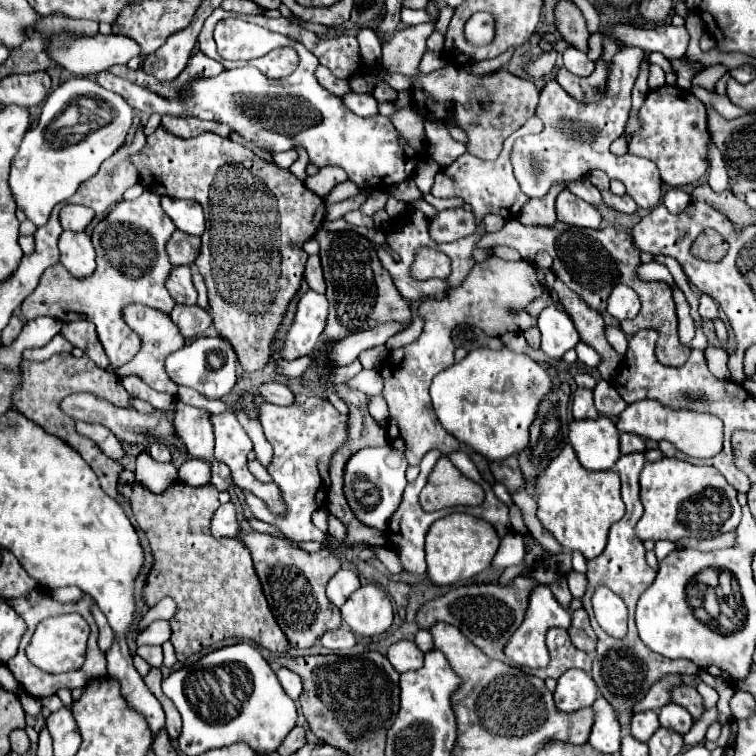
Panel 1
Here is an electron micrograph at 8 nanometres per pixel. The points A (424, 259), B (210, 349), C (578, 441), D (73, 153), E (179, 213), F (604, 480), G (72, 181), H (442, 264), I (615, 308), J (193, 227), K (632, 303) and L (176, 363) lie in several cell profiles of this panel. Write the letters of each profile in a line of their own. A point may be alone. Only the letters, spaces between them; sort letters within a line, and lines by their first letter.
A H
B L
C
D G
E J
F
I K

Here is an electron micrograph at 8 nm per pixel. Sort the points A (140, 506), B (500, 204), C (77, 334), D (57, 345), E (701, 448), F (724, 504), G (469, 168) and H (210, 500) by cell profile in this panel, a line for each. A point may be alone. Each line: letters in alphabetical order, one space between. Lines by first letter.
A H
B G
C
D
E
F

